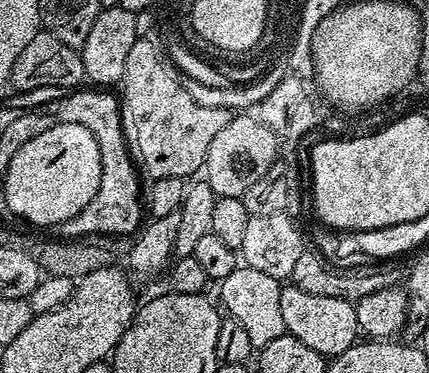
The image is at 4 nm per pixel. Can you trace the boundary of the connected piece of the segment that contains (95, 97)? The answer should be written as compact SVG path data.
M76 88L57 95L42 110L55 123L80 125L90 130L99 146L99 157L102 165L102 176L99 178L98 191L88 204L142 204L142 188L140 192L139 171L132 156L121 126L120 103L115 93L100 88Z

